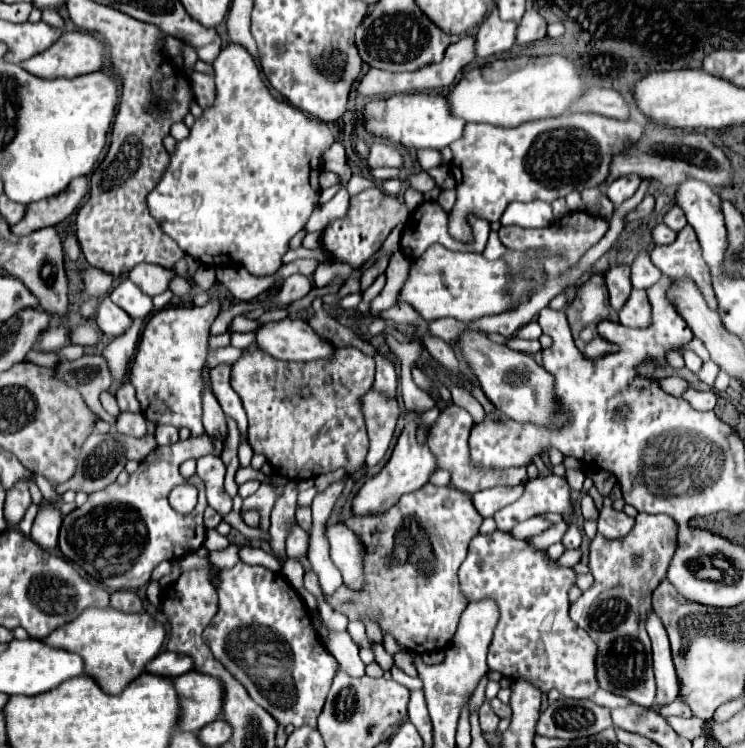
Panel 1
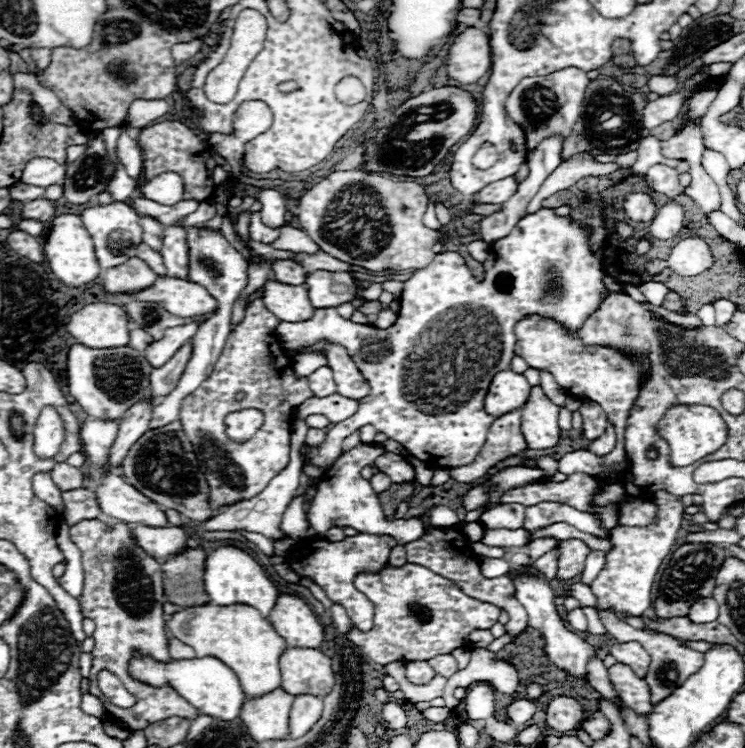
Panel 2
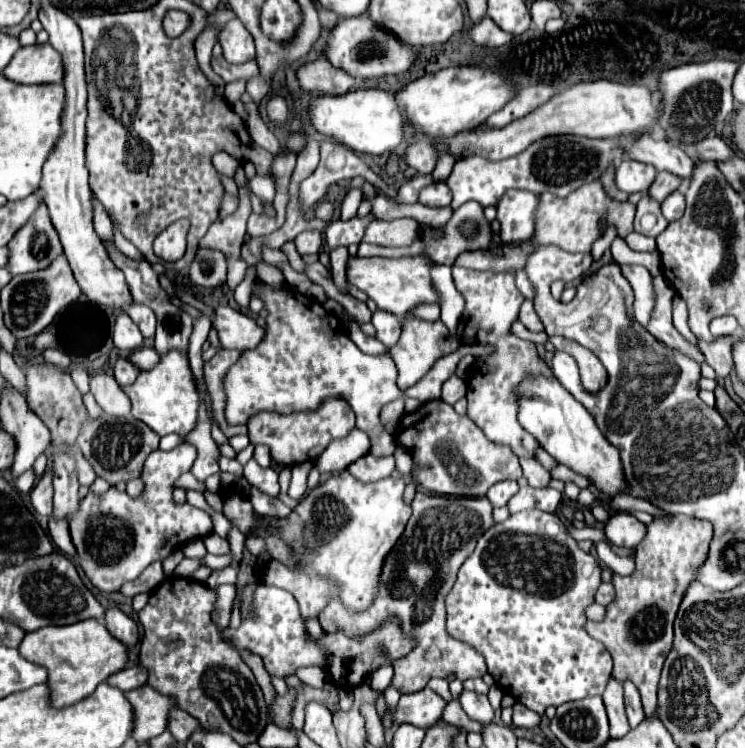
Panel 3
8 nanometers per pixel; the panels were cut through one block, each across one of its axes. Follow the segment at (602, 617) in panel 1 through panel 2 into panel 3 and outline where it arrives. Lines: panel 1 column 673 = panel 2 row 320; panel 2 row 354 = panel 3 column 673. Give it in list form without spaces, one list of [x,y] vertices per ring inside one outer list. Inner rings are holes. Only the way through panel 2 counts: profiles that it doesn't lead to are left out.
[[[680,514],[672,518],[654,518],[654,522],[648,524],[646,538],[636,548],[635,572],[630,576],[614,574],[612,584],[616,586],[616,600],[606,608],[606,618],[586,624],[590,636],[598,638],[610,652],[614,660],[612,676],[620,682],[630,678],[640,690],[646,718],[658,708],[656,688],[662,664],[672,648],[672,626],[678,606],[688,586],[696,580],[698,568],[706,562],[710,542],[712,524],[708,520]]]

